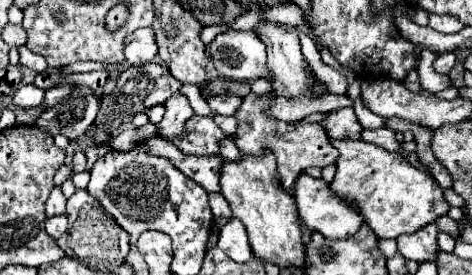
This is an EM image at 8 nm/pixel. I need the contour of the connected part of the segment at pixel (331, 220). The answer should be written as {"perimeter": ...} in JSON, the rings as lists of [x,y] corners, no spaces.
{"perimeter":[[[302,172],[296,178],[294,198],[296,198],[298,214],[300,214],[302,222],[312,232],[320,232],[330,240],[350,238],[358,230],[358,226],[362,224],[362,218],[358,218],[358,214],[354,214],[354,210],[350,210],[350,206],[342,206],[342,202],[338,202],[338,198],[334,198],[334,194],[328,190],[328,184],[322,178],[312,178],[312,176]]]}

